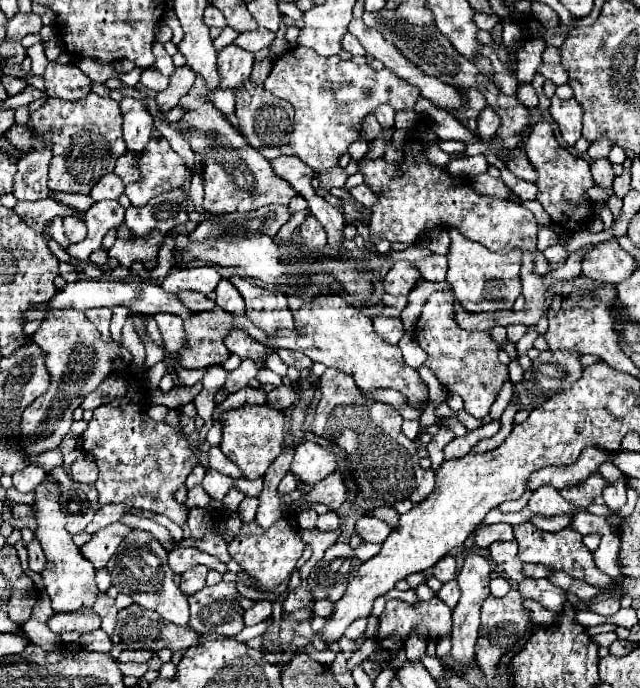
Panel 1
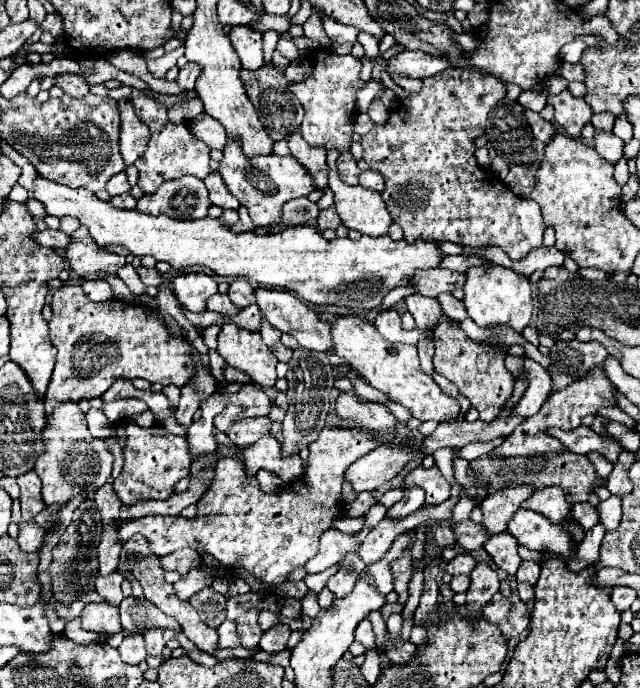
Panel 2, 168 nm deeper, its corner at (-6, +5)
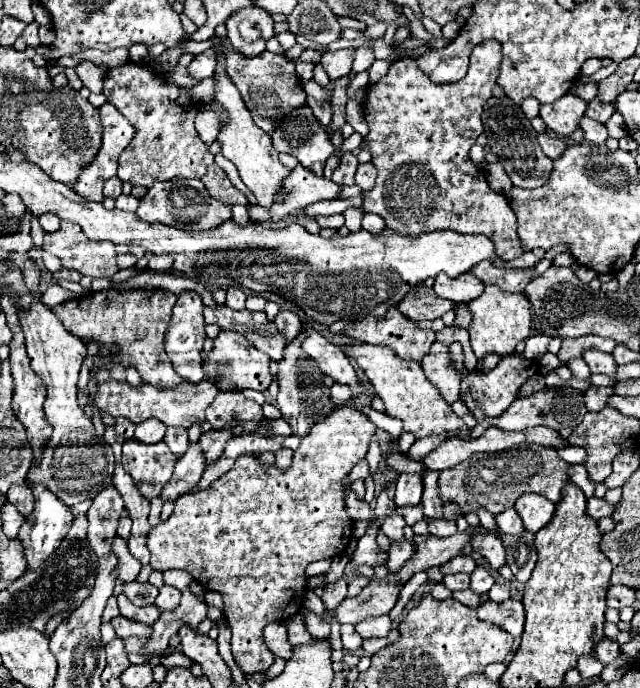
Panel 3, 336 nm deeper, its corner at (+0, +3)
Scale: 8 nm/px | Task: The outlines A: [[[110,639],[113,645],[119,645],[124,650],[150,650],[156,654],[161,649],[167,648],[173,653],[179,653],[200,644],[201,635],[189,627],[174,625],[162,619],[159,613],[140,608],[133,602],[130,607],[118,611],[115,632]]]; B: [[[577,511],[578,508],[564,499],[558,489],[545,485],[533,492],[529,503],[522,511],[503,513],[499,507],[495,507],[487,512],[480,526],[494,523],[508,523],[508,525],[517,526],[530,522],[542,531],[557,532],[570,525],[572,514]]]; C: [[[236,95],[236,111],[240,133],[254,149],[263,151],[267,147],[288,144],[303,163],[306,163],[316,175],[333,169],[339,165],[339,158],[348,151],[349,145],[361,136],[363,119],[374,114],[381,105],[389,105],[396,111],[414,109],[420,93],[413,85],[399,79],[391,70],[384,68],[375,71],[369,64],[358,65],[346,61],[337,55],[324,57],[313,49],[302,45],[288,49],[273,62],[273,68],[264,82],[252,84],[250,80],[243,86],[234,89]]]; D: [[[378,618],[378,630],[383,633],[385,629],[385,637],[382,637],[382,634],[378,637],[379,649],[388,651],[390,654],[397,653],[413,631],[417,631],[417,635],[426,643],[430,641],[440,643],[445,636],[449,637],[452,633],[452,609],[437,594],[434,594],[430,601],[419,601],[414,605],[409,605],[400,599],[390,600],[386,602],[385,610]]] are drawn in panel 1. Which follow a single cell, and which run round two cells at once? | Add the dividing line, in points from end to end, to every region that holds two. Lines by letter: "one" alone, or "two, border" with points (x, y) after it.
A: one
B: two, border (571, 514), (563, 513), (545, 516), (537, 513), (529, 519), (530, 521)
C: two, border (262, 82), (264, 88), (285, 99), (292, 107), (293, 126), (289, 143)
D: one

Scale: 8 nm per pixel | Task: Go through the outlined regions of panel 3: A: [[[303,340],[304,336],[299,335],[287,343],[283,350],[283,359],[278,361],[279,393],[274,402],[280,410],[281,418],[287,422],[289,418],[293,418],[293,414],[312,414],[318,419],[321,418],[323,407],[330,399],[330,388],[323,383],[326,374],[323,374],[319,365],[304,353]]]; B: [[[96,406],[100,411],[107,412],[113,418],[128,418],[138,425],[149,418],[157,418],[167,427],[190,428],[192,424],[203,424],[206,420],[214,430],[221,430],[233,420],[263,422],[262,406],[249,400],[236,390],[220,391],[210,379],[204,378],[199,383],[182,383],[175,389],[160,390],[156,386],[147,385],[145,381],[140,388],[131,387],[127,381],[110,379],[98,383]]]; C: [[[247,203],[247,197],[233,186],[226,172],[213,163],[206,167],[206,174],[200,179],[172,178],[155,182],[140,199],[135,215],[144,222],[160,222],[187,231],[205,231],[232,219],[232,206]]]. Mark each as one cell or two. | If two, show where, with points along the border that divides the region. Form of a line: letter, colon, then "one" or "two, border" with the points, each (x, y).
A: one
B: two, border (220, 391), (207, 406), (205, 411), (206, 419)
C: two, border (200, 178), (204, 188), (212, 197), (231, 207)

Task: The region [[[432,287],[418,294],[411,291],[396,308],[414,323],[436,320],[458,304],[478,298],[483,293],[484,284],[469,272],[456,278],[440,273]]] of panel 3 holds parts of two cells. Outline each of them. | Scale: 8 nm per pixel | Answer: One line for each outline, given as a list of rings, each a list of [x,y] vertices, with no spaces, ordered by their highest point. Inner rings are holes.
[[[440,273],[432,286],[432,290],[439,298],[451,300],[455,306],[478,298],[483,293],[484,284],[471,273],[463,273],[456,278],[451,278],[445,273]]]
[[[425,290],[415,294],[411,291],[396,305],[399,311],[416,323],[432,321],[443,317],[443,314],[455,308],[454,302],[439,298],[433,290]]]

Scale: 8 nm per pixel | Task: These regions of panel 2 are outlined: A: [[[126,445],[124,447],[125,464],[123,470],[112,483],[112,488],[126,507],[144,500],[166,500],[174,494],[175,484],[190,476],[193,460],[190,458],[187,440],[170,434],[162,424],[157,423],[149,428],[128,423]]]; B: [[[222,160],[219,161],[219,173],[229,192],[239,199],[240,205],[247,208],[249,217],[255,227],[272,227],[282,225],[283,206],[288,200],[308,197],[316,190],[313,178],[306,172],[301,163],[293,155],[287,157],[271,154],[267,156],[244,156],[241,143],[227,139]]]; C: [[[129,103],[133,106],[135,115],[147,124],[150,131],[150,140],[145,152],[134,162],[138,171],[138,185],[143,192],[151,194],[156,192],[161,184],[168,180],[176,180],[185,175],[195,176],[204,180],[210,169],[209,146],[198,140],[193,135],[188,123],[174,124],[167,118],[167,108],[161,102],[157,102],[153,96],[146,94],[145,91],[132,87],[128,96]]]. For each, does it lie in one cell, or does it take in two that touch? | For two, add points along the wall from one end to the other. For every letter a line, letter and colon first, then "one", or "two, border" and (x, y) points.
A: one
B: one
C: one

